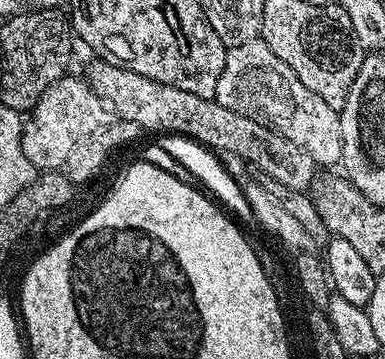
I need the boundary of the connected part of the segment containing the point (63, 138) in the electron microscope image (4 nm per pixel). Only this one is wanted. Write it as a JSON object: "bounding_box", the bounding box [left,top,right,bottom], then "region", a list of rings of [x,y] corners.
{"bounding_box":[21,76,113,172],"region":[[[65,76],[61,80],[49,84],[49,88],[45,88],[41,100],[37,100],[37,104],[26,115],[21,136],[21,148],[25,152],[25,160],[29,160],[29,164],[33,164],[36,171],[55,172],[66,167],[69,156],[77,148],[77,144],[81,144],[85,138],[90,138],[93,134],[98,134],[106,126],[110,126],[113,121],[112,107],[104,98],[97,96],[97,92],[90,82],[82,77],[79,77],[80,79],[71,77]]]}

